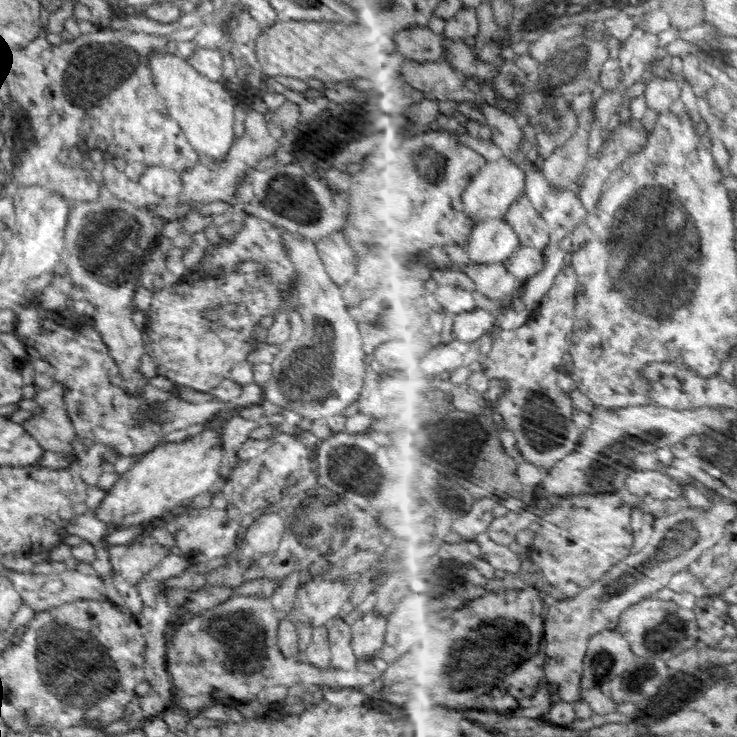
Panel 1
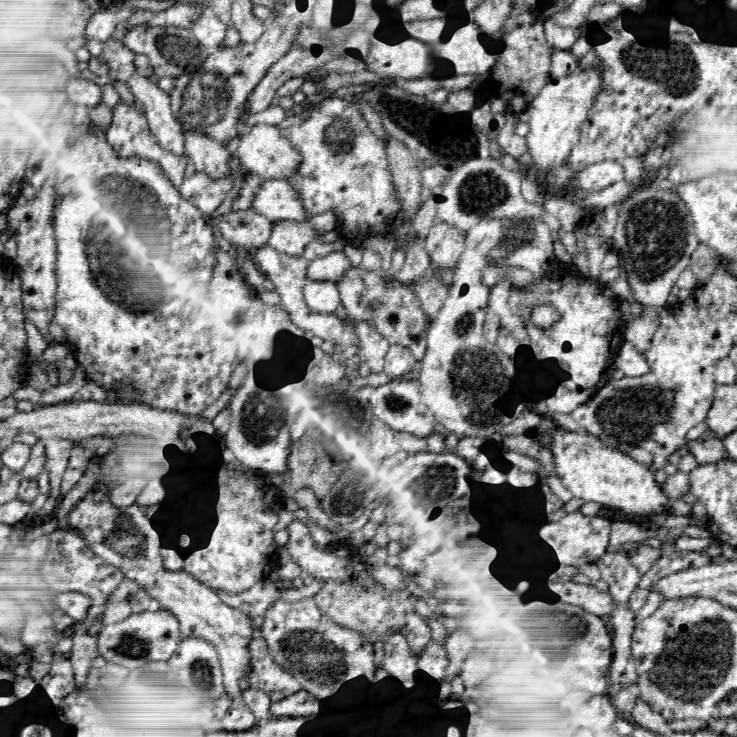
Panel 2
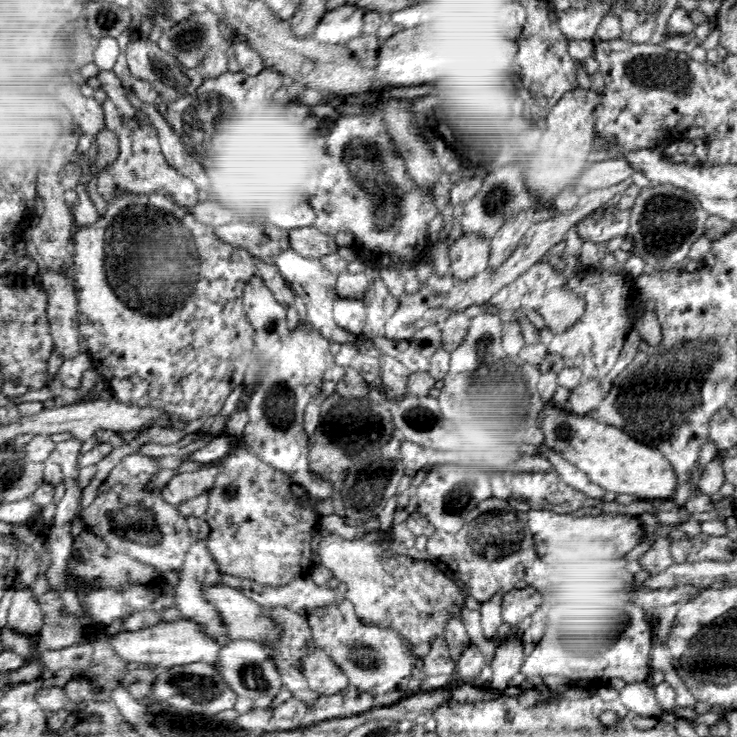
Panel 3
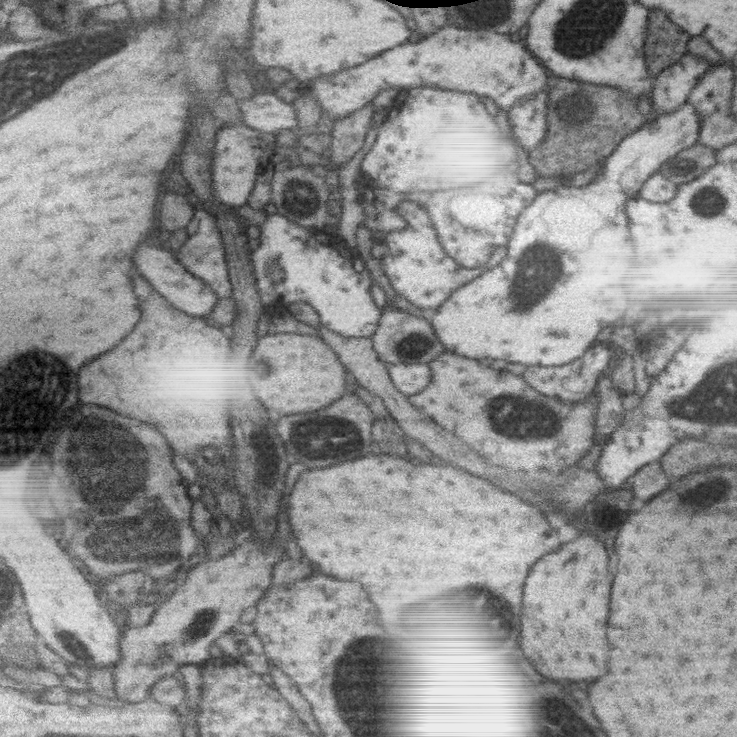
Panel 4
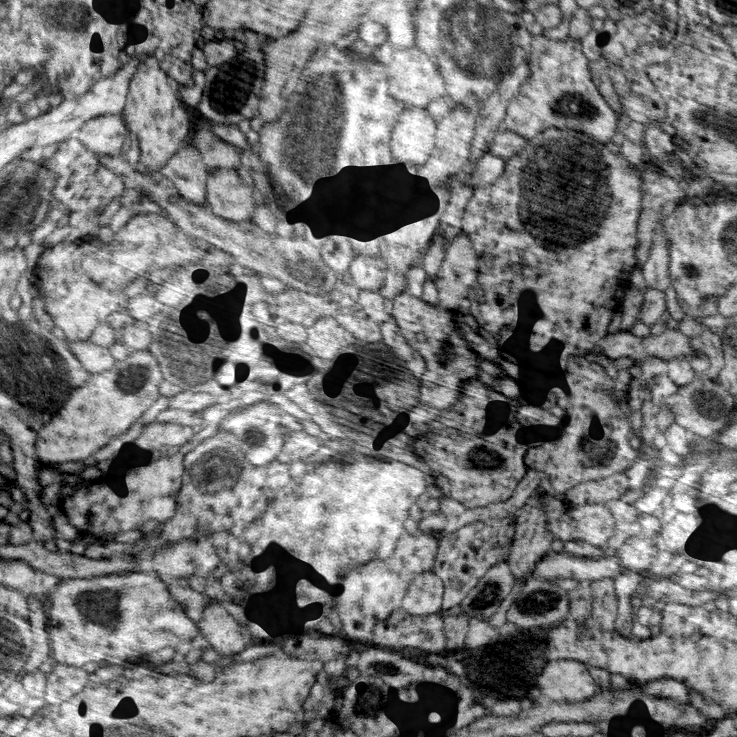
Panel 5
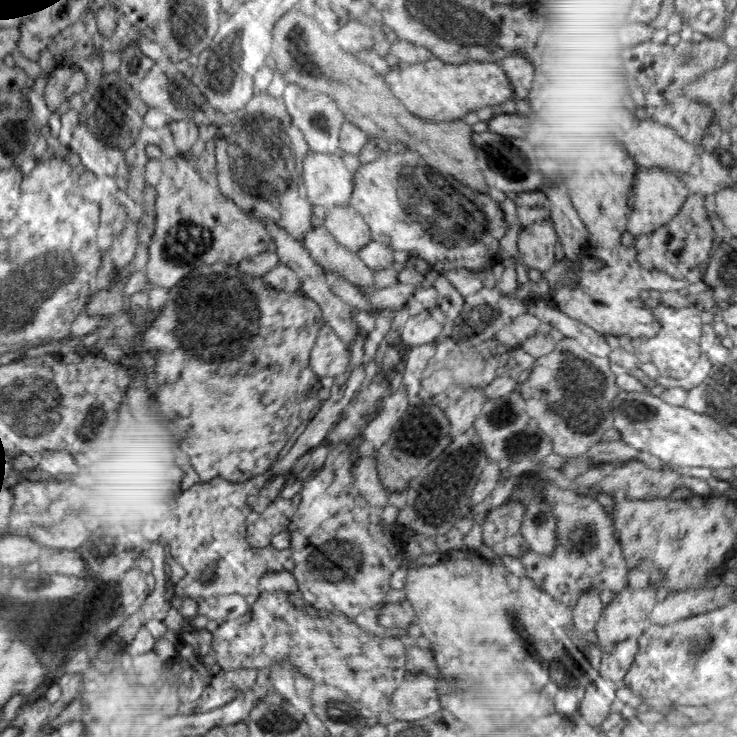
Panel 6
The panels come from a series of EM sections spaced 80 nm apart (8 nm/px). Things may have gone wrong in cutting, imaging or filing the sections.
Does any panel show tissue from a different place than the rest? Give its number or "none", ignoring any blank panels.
4

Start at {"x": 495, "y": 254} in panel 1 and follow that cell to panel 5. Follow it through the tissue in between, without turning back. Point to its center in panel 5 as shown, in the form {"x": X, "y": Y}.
{"x": 412, "y": 138}

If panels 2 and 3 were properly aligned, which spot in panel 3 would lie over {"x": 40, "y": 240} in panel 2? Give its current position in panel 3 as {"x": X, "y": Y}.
{"x": 57, "y": 259}

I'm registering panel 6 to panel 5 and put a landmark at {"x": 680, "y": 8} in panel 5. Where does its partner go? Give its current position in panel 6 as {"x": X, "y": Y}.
{"x": 63, "y": 136}

